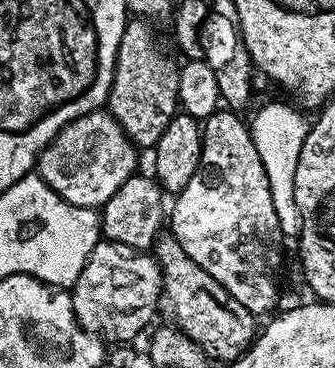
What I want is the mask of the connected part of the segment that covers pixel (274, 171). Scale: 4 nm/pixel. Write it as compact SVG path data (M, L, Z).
M273 102L263 107L254 116L253 122L251 118L255 148L259 148L259 160L263 160L263 168L267 172L271 200L275 200L278 208L283 208L284 217L291 220L299 219L299 208L295 204L295 164L299 164L299 152L310 128L307 118L305 122L304 116L300 114L302 111L297 110L281 102Z

